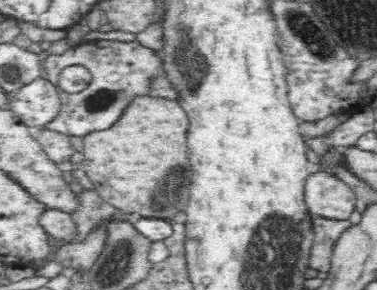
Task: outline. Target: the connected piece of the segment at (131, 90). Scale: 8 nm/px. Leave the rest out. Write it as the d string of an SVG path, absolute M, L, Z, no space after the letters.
M139 38L134 41L98 39L81 43L61 55L49 53L41 62L41 69L45 77L53 81L58 69L72 64L84 65L91 71L91 88L72 94L57 90L61 100L58 115L45 125L69 136L110 129L134 98L154 95L150 85L156 77L164 75L164 57L160 50L148 47Z

